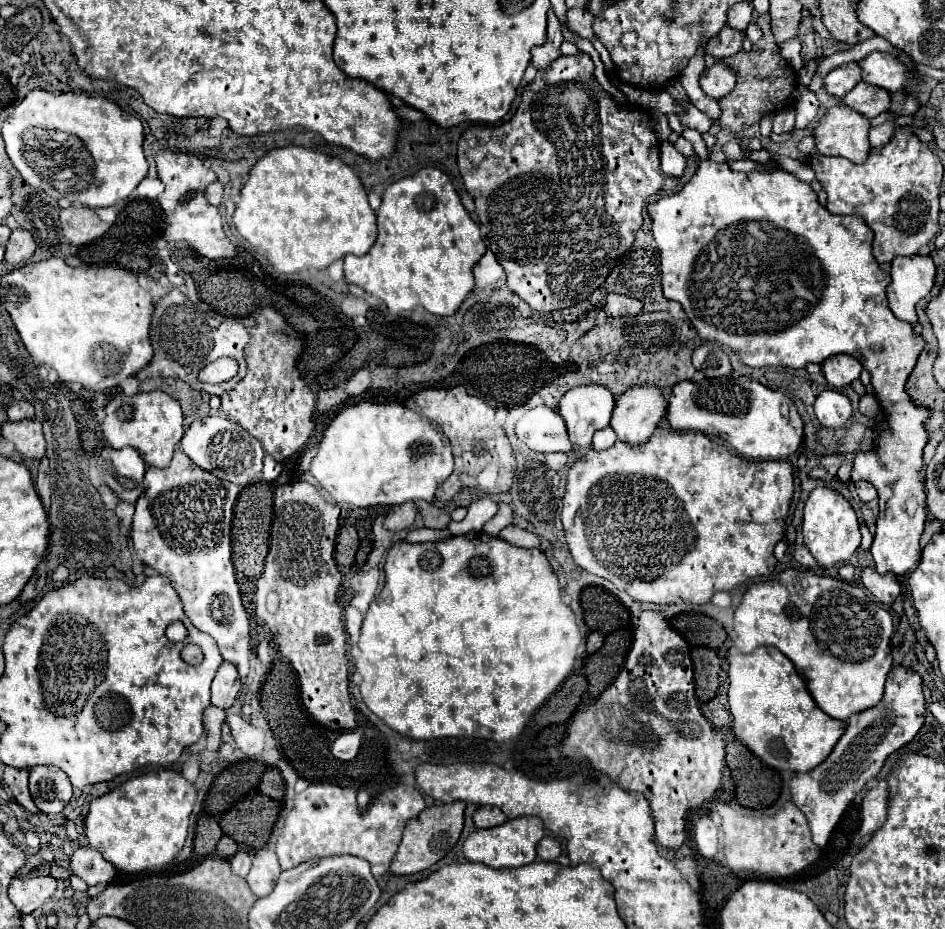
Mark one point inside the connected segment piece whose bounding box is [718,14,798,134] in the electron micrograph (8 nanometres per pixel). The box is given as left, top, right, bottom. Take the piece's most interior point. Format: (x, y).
(764, 78)

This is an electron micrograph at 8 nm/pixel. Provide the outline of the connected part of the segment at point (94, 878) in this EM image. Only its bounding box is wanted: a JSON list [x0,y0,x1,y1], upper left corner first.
[70,848,116,886]

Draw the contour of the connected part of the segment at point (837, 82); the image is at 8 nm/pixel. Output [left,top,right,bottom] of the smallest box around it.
[824,62,862,98]

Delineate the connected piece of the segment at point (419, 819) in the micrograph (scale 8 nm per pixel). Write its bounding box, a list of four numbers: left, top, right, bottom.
[390,802,466,874]

